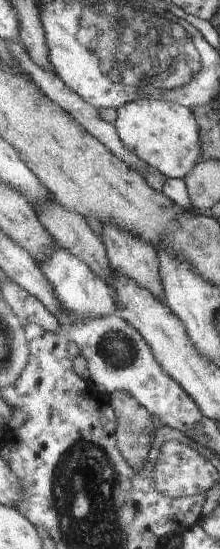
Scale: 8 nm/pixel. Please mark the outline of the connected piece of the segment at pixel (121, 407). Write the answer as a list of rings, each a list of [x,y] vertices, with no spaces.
[[[122,390],[111,394],[118,416],[118,444],[134,470],[144,470],[153,451],[157,424],[151,410]]]

